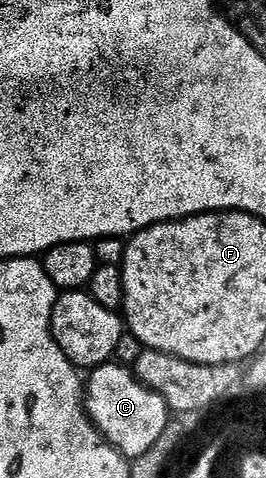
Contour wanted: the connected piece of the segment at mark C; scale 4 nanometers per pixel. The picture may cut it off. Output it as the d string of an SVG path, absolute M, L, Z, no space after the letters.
M110 362L100 364L88 373L87 383L83 388L85 394L85 411L93 425L101 431L111 447L117 449L126 460L138 460L163 435L163 430L171 423L171 413L167 402L155 394L135 375L132 367Z

